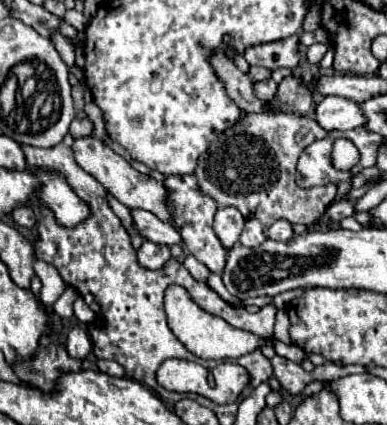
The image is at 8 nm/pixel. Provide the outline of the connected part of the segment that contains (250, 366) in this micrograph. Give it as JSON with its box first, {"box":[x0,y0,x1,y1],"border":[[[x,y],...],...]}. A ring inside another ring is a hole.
{"box":[238,349,272,399],"border":[[[254,349],[246,357],[240,357],[238,363],[244,365],[248,369],[248,373],[252,373],[252,385],[248,385],[248,389],[242,393],[242,399],[246,399],[252,389],[256,389],[262,381],[270,379],[270,375],[272,375],[272,363],[270,363],[270,359],[266,359],[262,355],[260,349]]]}

